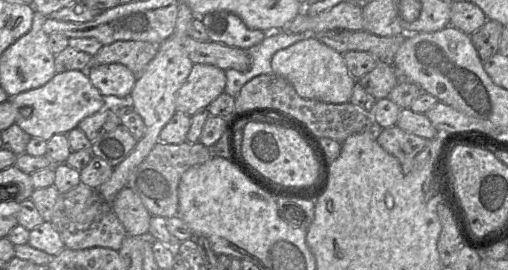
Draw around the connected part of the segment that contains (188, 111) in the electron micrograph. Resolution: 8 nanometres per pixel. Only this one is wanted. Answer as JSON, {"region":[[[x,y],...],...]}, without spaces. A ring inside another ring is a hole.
{"region":[[[194,64],[189,76],[177,92],[176,110],[190,117],[206,110],[224,92],[225,71],[205,64]]]}

